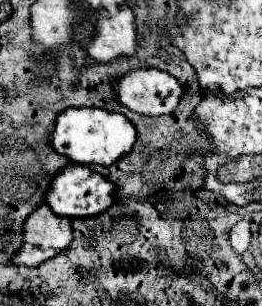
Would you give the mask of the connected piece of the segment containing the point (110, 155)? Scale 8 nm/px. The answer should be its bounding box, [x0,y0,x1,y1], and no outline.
[50,107,136,165]

